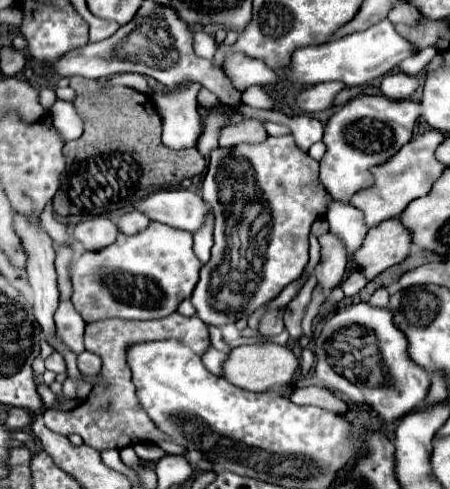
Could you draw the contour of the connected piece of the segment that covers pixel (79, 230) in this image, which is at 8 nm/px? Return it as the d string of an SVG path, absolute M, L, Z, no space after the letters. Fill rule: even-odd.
M89 215L74 227L74 237L84 245L84 249L96 251L116 241L118 227L106 215Z

